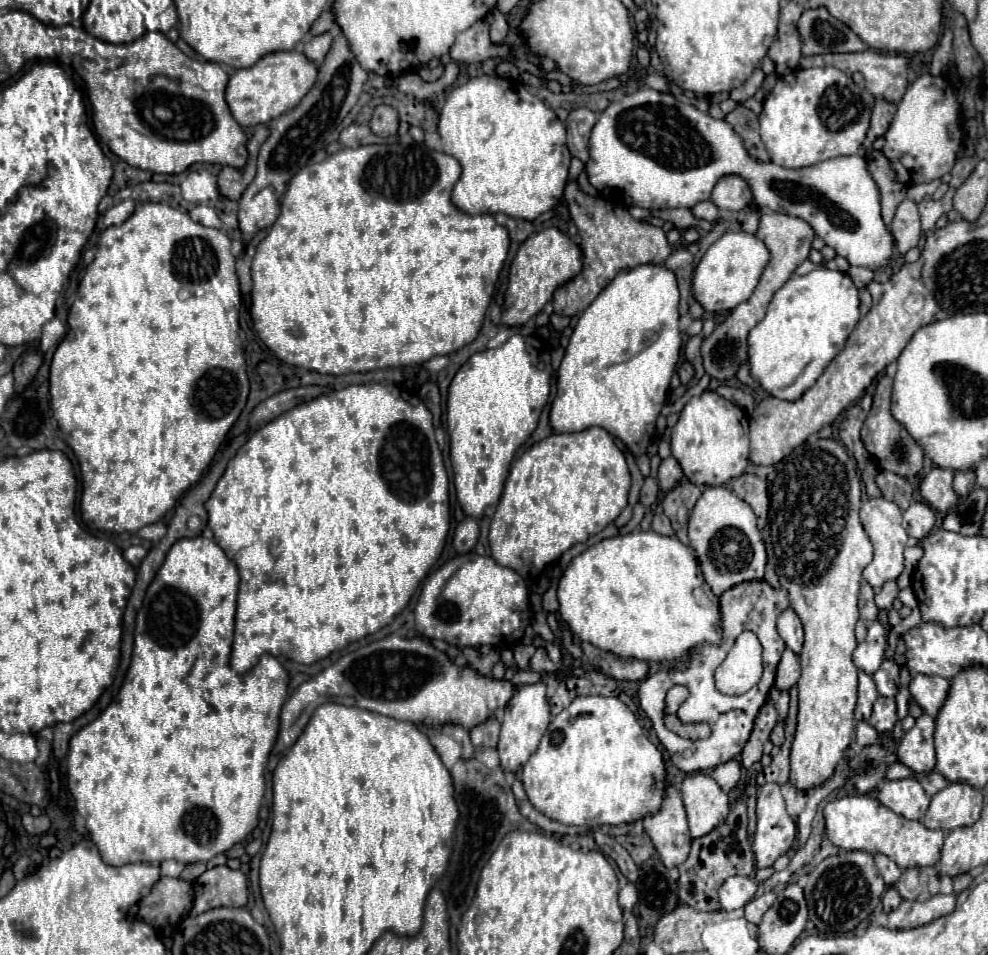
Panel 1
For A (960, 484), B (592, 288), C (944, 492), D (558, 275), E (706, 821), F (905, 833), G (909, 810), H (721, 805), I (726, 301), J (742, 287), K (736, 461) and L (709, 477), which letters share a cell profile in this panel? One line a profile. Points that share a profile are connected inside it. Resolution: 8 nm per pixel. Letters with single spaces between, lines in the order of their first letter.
A
B
C
D
E H
F
G
I J
K L

